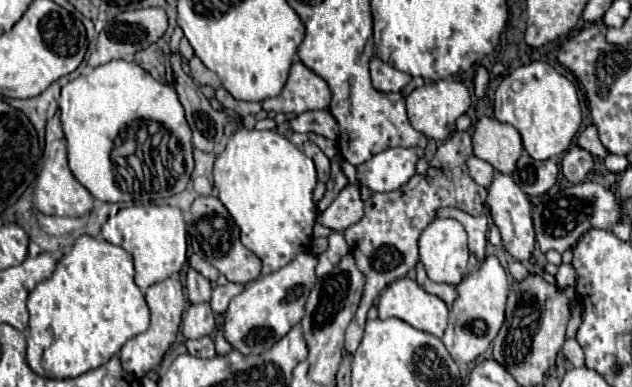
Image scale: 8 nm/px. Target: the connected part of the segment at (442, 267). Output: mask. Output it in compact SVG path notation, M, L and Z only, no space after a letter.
M434 218L420 234L418 238L418 250L420 250L420 262L426 268L426 274L434 282L446 282L456 284L464 272L468 272L468 238L464 232L464 226L458 220L452 218Z

